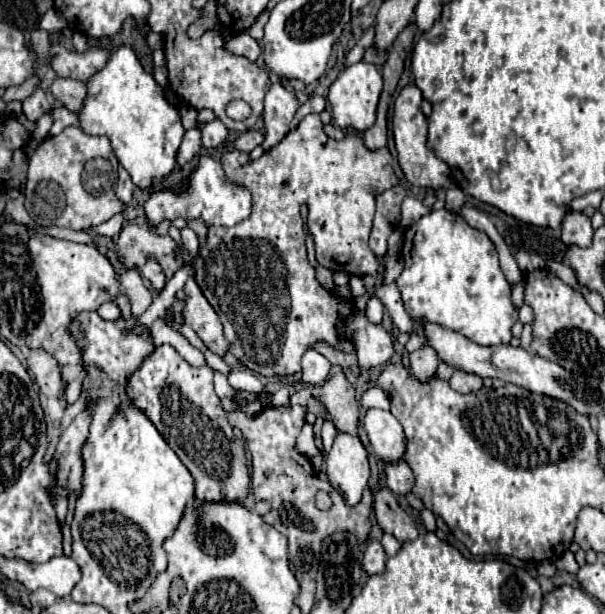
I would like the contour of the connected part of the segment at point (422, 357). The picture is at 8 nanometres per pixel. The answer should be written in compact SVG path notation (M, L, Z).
M423 346L410 354L410 369L419 380L433 378L435 370L439 366L439 356L431 346Z

